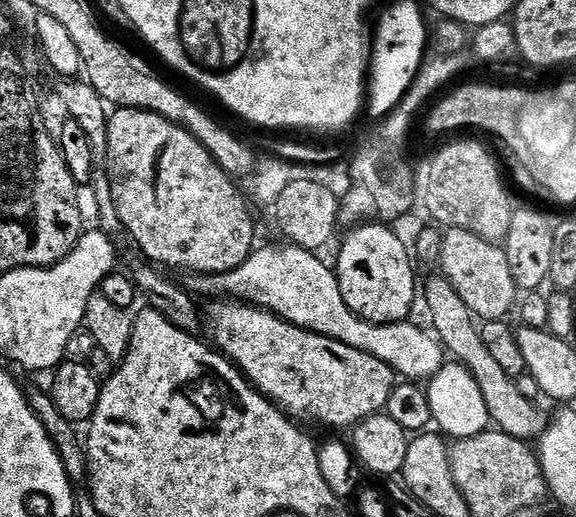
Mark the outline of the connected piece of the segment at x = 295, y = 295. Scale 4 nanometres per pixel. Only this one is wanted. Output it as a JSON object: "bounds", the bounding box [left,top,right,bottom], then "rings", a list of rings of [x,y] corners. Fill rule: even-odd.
{"bounds":[183,246,447,382],"rings":[[[284,246],[285,248],[261,248],[258,247],[246,258],[241,265],[230,272],[218,272],[216,274],[189,274],[183,280],[184,287],[190,293],[204,298],[232,298],[237,302],[255,308],[264,308],[267,312],[273,312],[279,318],[283,318],[288,324],[296,328],[302,328],[308,332],[314,332],[320,336],[331,338],[335,342],[343,342],[343,346],[351,346],[355,350],[363,350],[363,354],[371,354],[371,358],[379,358],[398,377],[409,382],[425,382],[437,373],[441,365],[446,363],[447,353],[441,346],[432,331],[424,332],[416,328],[413,322],[402,322],[400,324],[372,324],[359,314],[355,314],[343,302],[337,273],[332,267],[329,268],[320,260],[317,252],[309,252],[306,248],[296,246]]]}

